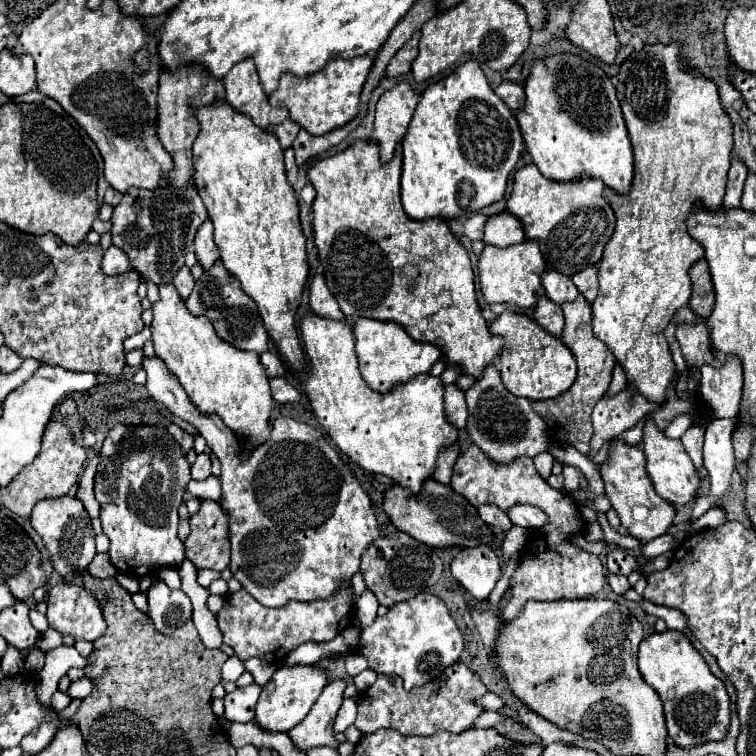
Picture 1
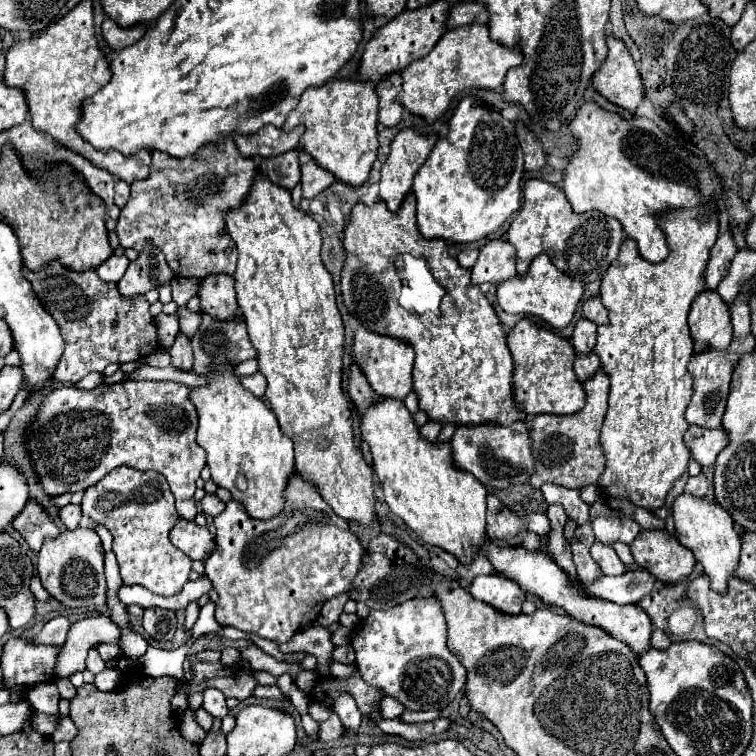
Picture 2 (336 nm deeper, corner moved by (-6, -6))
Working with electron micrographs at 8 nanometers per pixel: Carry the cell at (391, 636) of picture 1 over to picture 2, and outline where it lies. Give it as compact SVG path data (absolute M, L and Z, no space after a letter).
M420 597L406 603L400 603L388 611L370 611L370 615L358 623L358 627L352 631L350 645L356 653L356 667L366 683L372 687L378 687L384 691L384 695L394 697L410 711L428 711L428 709L444 709L458 691L464 687L466 681L466 669L456 659L456 655L450 653L446 645L448 627L442 615L442 605L438 597Z

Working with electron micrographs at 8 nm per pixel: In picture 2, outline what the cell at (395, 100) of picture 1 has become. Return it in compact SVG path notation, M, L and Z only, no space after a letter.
M404 127L402 131L398 131L398 135L392 139L390 143L390 153L388 159L382 165L382 177L380 177L380 197L382 201L386 201L390 211L398 211L402 199L410 193L412 189L412 179L416 175L416 171L420 169L420 165L426 161L428 153L432 151L434 143L436 143L436 135L422 135L418 133L416 127Z

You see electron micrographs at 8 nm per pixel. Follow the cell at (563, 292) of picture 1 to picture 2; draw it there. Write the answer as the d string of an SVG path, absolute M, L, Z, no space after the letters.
M578 319L578 323L574 325L574 333L572 333L572 345L578 353L588 353L592 351L596 343L596 325L590 323L588 319Z

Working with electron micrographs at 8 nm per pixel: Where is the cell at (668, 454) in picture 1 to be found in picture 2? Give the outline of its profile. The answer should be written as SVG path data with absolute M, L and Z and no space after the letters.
M682 493L672 501L672 517L674 517L678 541L694 553L696 561L702 565L704 573L710 577L712 589L718 593L724 593L726 581L730 575L734 575L738 567L738 555L740 555L740 533L736 533L730 513L718 507L716 501Z

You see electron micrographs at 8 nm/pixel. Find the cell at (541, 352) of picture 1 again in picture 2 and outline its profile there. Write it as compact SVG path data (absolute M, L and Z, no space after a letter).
M522 319L508 333L508 349L514 357L514 395L530 417L540 413L572 415L584 407L586 395L572 367L574 347L568 339Z

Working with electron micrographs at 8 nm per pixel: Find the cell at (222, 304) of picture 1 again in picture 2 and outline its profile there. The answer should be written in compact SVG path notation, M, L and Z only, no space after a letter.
M202 313L202 327L192 339L194 349L194 373L206 373L208 365L242 363L256 357L256 351L248 339L244 319L220 321Z

